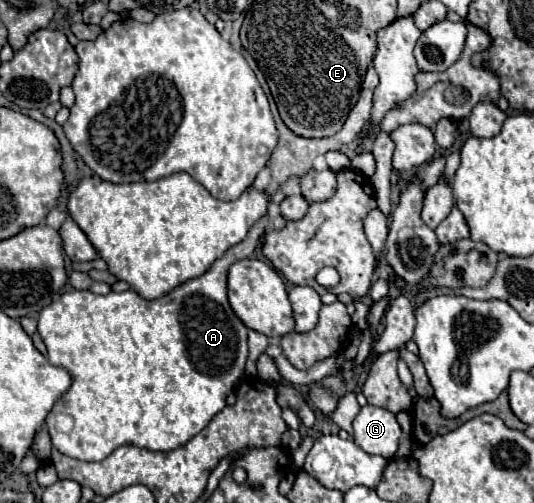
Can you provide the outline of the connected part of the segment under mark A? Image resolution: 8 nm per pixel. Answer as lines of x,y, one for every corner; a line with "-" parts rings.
263,217
259,221
259,225
255,225
255,229
251,229
251,233
247,235
247,239
243,243
231,247
221,259
217,259
213,263
213,267
205,275
175,287
171,293
167,293
167,295
163,295
159,299
147,301
147,299
139,297
133,289
123,291
123,293
111,291
107,295
97,295
97,293
91,293
91,291
69,291
69,293
63,293
59,301
53,301
51,305
47,305
41,311
37,331
39,331
41,339
43,339
43,343
47,345
47,351
49,351
47,359
49,359
51,365
67,369
71,373
71,377
73,377
73,385
59,397
59,401
55,403
53,411
47,417
47,427
49,433
51,433
51,441
53,441
53,447
57,451
61,451
63,455
69,455
73,459
79,459
79,461
103,461
107,455
111,455
121,445
137,445
137,447
145,447
145,449
151,449
151,451
173,451
173,449
185,445
191,437
195,437
225,407
227,395
243,379
245,361
247,361
247,327
237,319
237,315
229,307
229,301
227,301
227,271
229,271
231,263
235,263
239,259
245,259
247,255
253,253
255,243
261,237
265,225
267,225
267,217

